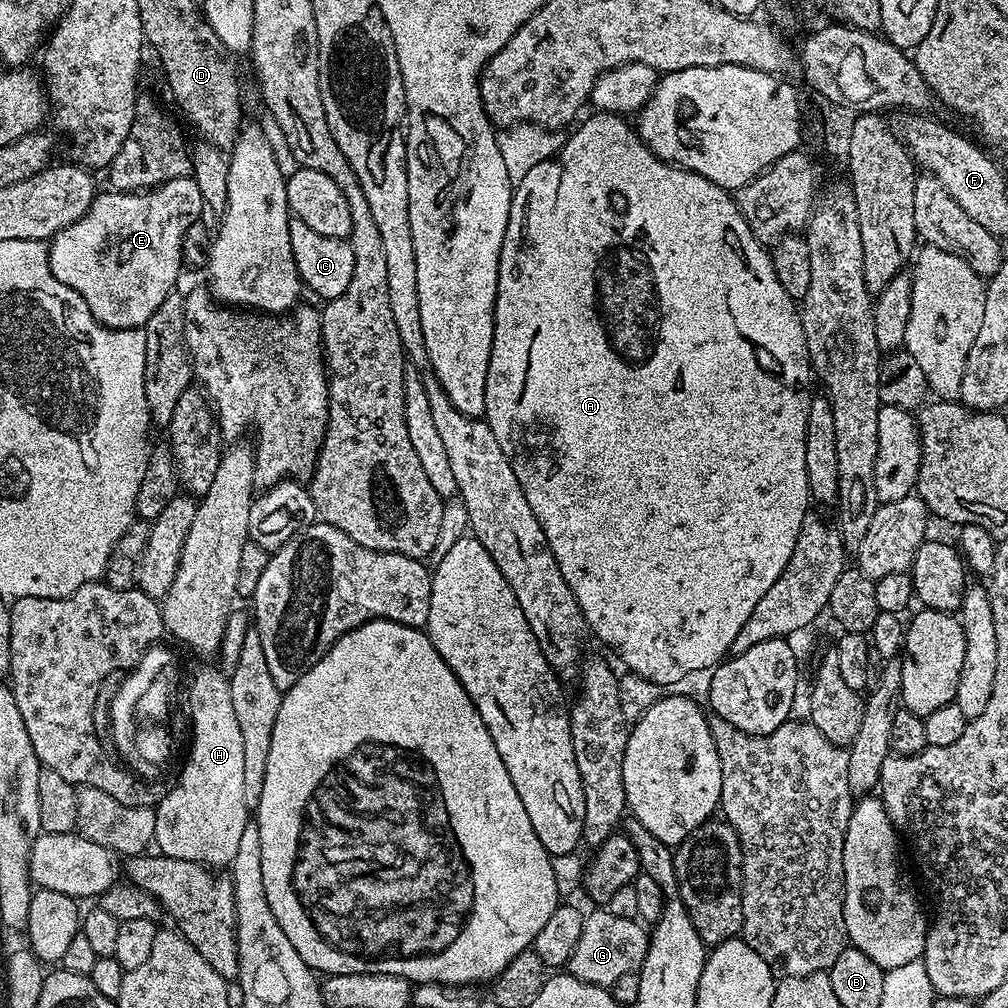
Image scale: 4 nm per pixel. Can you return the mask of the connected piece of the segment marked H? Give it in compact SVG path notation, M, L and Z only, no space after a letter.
M204 668L192 680L192 689L188 692L188 712L192 715L192 724L190 720L192 749L188 752L188 761L185 762L184 769L181 770L180 777L176 780L176 785L161 798L160 804L158 800L155 805L156 825L154 826L154 834L156 835L154 844L163 855L182 858L195 864L203 864L212 870L220 870L216 868L222 867L223 864L224 867L231 865L234 854L238 854L238 838L242 838L242 830L246 830L246 826L250 823L250 805L246 802L246 798L242 798L242 730L238 727L238 718L234 716L234 701L230 698L230 686L228 685L229 677L225 673L223 676L219 672L221 669L216 668Z

